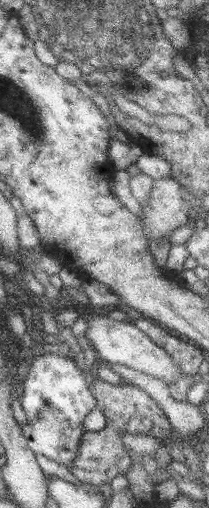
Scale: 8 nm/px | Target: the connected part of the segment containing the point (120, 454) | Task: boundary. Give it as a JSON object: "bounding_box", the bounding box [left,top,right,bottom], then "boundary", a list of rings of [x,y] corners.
{"bounding_box":[68,379,176,486],"boundary":[[[101,379],[92,381],[92,395],[106,418],[105,426],[97,432],[85,432],[76,460],[68,469],[77,480],[99,486],[110,483],[115,475],[125,475],[131,469],[131,459],[125,451],[122,436],[126,432],[143,432],[165,443],[173,444],[176,433],[172,430],[163,409],[144,389],[130,383],[111,385]]]}

